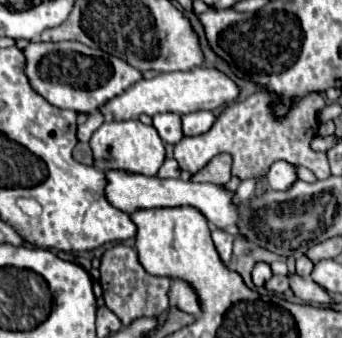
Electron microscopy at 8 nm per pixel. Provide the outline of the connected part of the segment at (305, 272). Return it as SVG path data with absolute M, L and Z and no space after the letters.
M307 255L299 257L297 259L297 275L303 277L303 279L307 279L311 275L311 271L313 271L313 261Z

